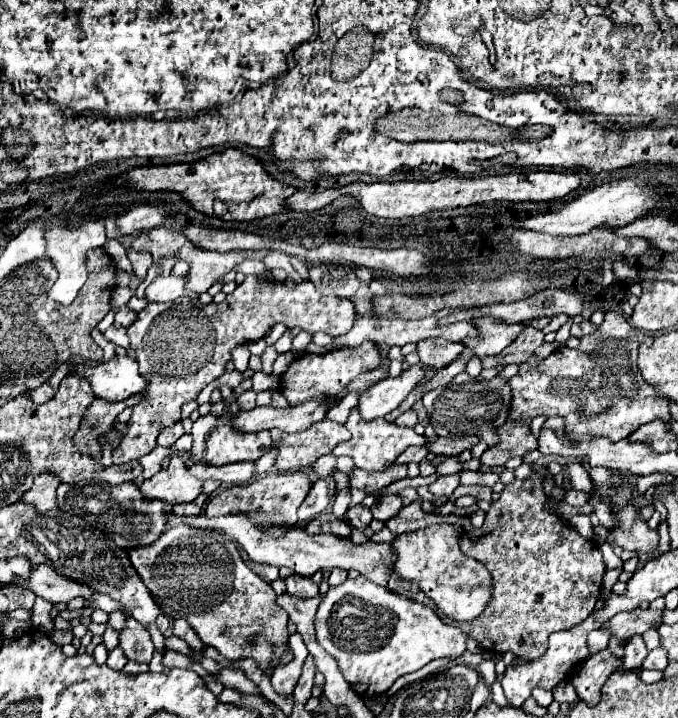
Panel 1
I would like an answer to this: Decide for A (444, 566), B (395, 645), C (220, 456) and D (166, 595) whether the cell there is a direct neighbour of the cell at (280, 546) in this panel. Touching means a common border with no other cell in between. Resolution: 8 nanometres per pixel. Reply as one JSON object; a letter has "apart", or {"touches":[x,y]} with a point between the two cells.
{"A":{"touches":[393,562]},"B":{"touches":[372,581]},"C":"apart","D":{"touches":[209,529]}}

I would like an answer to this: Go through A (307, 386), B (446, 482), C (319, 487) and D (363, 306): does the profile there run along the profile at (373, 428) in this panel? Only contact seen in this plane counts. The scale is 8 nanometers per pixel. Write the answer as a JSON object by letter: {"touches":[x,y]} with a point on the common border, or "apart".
{"A":"apart","B":"apart","C":"apart","D":"apart"}

